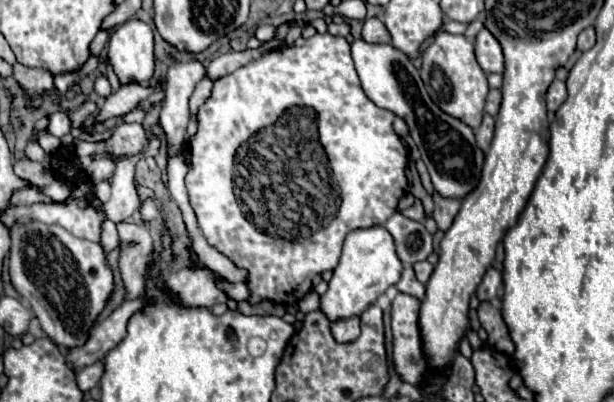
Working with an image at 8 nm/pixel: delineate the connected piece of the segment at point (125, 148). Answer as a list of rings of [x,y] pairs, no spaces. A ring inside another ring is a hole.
[[[121,124],[111,140],[101,142],[101,144],[81,144],[87,154],[93,152],[113,152],[113,154],[137,154],[145,148],[147,144],[147,134],[141,124]]]

